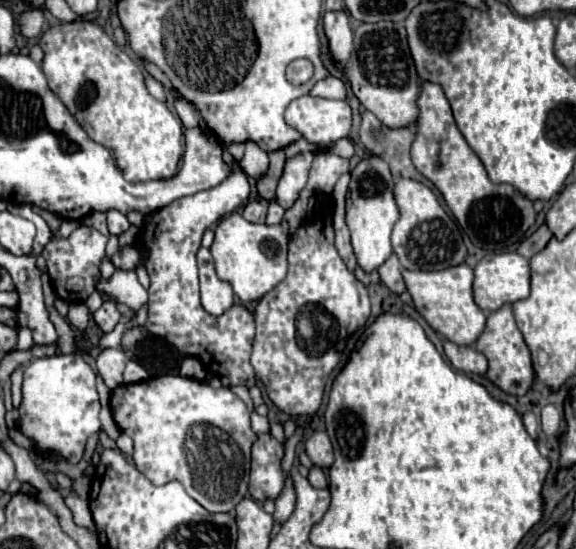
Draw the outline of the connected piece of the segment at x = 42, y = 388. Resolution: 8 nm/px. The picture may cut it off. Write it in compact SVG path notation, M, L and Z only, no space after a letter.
M78 353L40 357L26 367L22 403L18 407L18 429L34 441L38 451L56 451L72 465L82 459L88 437L101 431L98 419L101 405L96 377L95 371Z

